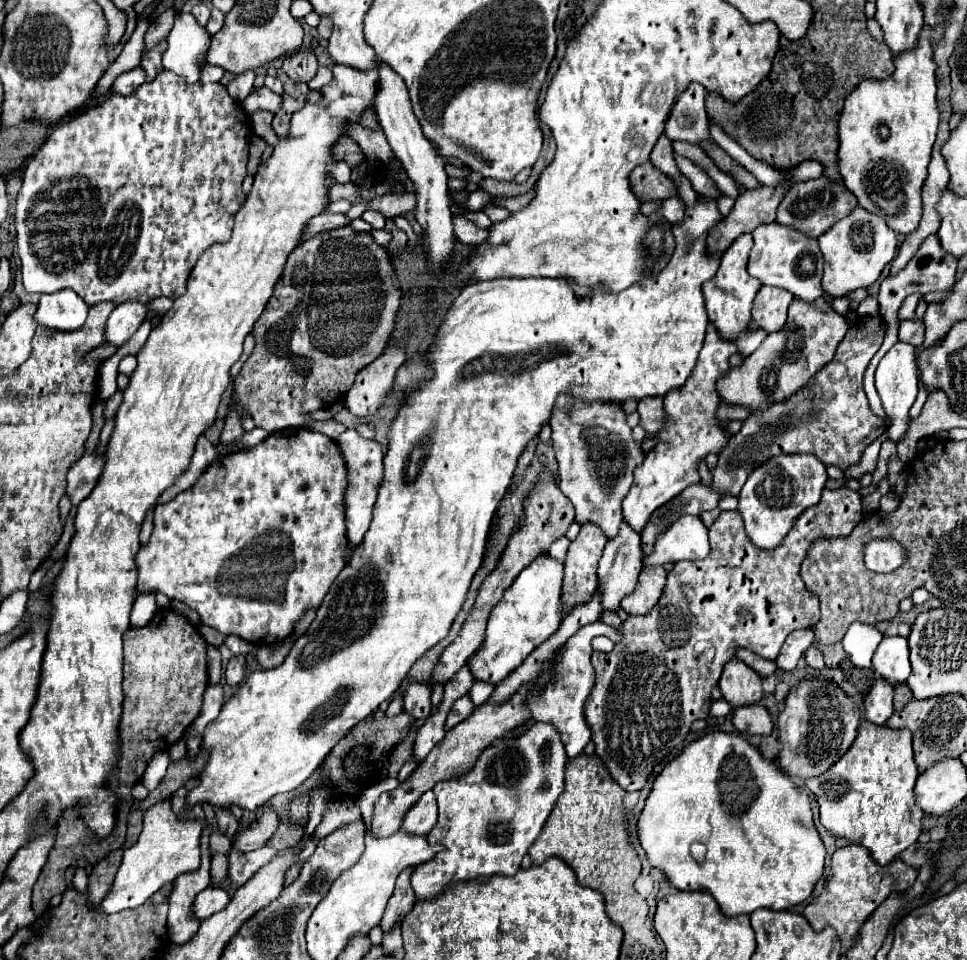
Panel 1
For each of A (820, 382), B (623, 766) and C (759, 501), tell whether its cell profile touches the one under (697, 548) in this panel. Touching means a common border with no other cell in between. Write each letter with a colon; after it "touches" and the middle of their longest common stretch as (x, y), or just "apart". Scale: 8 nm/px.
A: touches (668, 527)
B: touches (704, 556)
C: apart

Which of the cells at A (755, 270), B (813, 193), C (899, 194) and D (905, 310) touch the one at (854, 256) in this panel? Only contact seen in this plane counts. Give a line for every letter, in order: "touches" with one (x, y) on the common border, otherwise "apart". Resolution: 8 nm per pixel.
A: touches (823, 267)
B: touches (837, 221)
C: touches (879, 218)
D: apart

